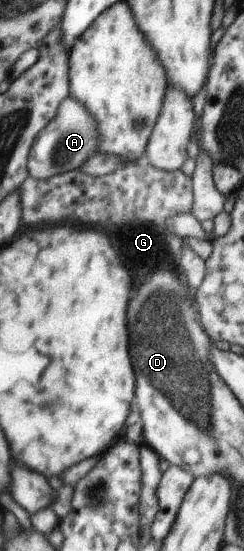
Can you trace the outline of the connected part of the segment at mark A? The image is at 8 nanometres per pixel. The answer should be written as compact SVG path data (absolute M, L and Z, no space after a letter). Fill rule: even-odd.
M67 96L57 115L34 141L28 161L30 175L49 180L56 175L79 170L93 155L99 153L98 123L96 117L75 96Z

